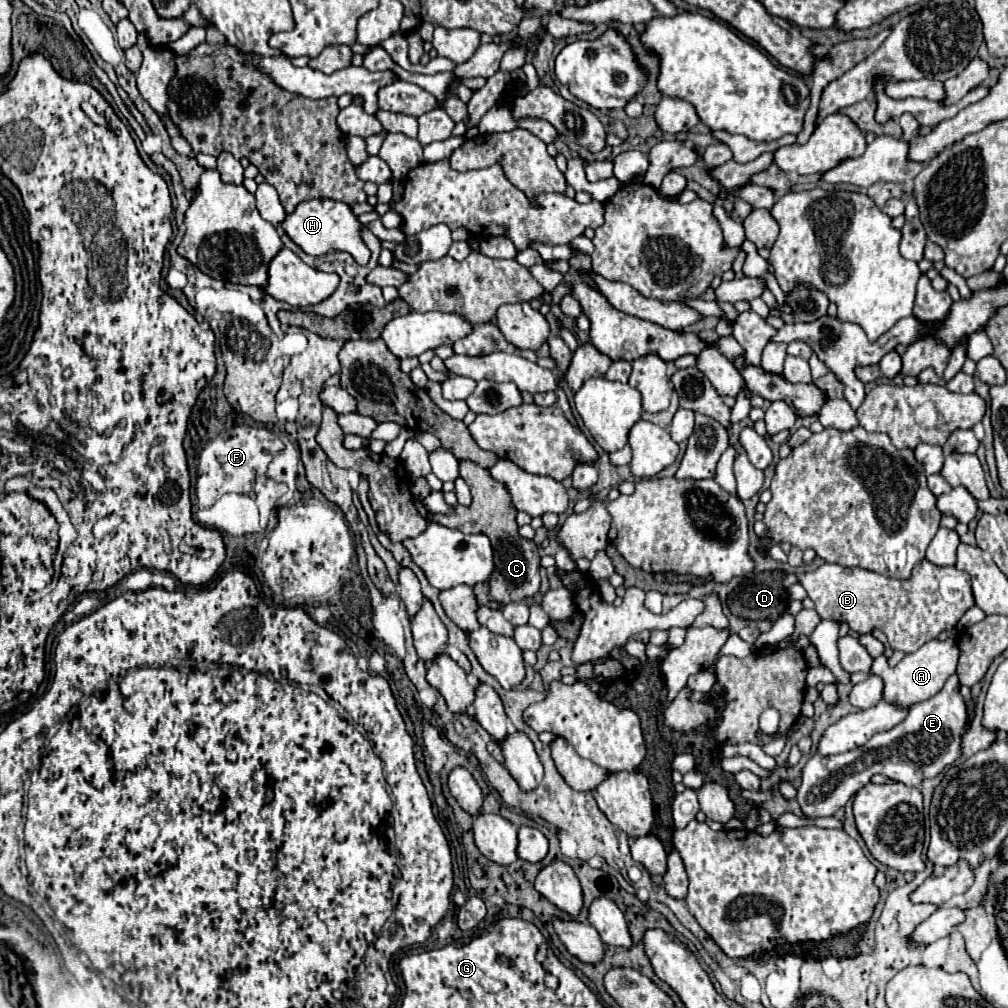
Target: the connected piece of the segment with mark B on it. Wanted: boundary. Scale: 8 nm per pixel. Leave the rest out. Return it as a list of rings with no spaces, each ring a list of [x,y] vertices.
[[[922,559],[910,579],[892,579],[860,567],[842,567],[824,563],[816,571],[798,575],[800,583],[808,591],[808,597],[816,605],[820,619],[832,619],[836,623],[846,621],[856,633],[870,633],[870,629],[882,629],[892,649],[914,653],[924,643],[936,639],[942,631],[956,627],[960,617],[974,605],[970,589],[970,575],[966,571],[950,567],[938,567],[928,559]]]

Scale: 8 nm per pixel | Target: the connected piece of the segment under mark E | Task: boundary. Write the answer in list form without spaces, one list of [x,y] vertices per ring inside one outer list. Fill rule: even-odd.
[[[952,675],[947,679],[942,691],[934,697],[920,701],[910,707],[908,717],[890,731],[874,735],[866,745],[856,751],[848,751],[842,755],[820,757],[814,755],[802,775],[802,785],[798,787],[798,805],[808,819],[834,815],[840,807],[848,803],[848,799],[858,793],[866,783],[870,783],[872,775],[882,773],[892,777],[908,787],[918,787],[924,779],[936,777],[946,765],[960,757],[960,741],[966,725],[966,705],[960,695],[958,677]]]

